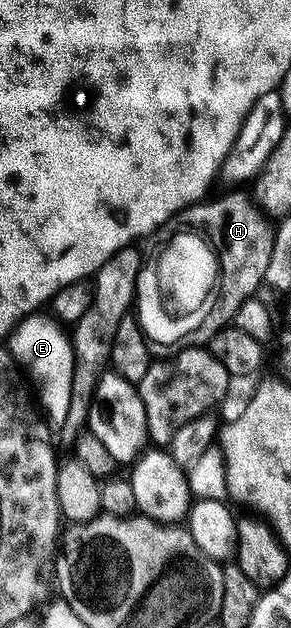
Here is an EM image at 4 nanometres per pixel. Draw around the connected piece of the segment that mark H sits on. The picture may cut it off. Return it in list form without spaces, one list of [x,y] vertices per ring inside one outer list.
[[[226,193],[215,201],[206,199],[199,204],[189,205],[180,214],[180,221],[186,224],[183,226],[198,230],[201,234],[209,234],[214,245],[217,245],[218,256],[222,259],[221,297],[213,309],[208,309],[200,329],[200,339],[205,339],[207,343],[223,327],[233,322],[236,307],[240,307],[240,303],[255,296],[259,292],[258,288],[263,288],[268,271],[268,259],[272,259],[275,226],[261,208],[249,196],[247,197],[242,193]]]

